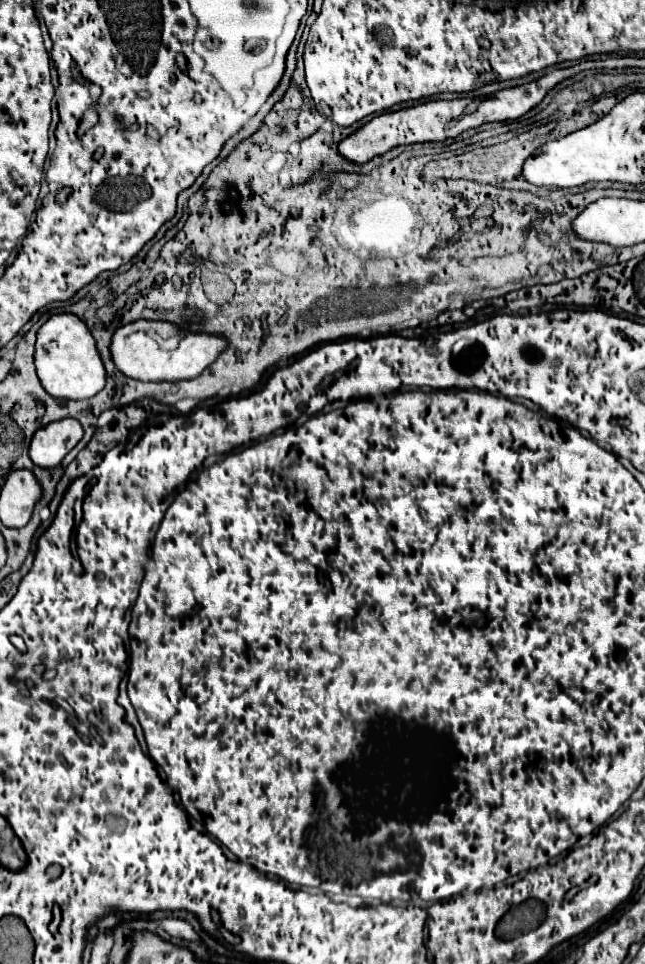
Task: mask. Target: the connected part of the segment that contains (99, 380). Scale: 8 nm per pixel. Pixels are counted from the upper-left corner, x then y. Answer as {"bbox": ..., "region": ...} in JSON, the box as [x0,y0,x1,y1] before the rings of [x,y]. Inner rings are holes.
{"bbox":[35,313,105,399],"region":[[[57,313],[37,331],[35,367],[41,385],[59,399],[89,399],[105,387],[105,365],[87,325],[73,313]]]}

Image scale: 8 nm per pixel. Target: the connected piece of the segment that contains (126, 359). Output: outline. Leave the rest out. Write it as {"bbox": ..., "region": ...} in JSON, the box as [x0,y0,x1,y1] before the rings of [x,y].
{"bbox":[111,319,227,381],"region":[[[139,319],[139,321],[131,321],[123,327],[119,327],[113,335],[111,341],[111,353],[113,353],[113,361],[117,365],[117,369],[133,379],[141,379],[141,381],[181,381],[181,379],[193,379],[197,377],[201,371],[205,371],[205,367],[209,367],[217,355],[221,355],[221,351],[227,349],[227,339],[221,335],[213,335],[213,333],[199,333],[199,331],[187,331],[183,333],[183,329],[171,321],[149,321],[149,319]]]}

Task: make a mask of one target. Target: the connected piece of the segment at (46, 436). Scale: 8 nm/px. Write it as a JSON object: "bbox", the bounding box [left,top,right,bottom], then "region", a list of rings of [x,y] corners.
{"bbox":[29,417,83,467],"region":[[[65,417],[61,421],[53,421],[35,431],[29,455],[39,467],[57,467],[63,457],[81,441],[81,437],[83,427],[77,419]]]}

